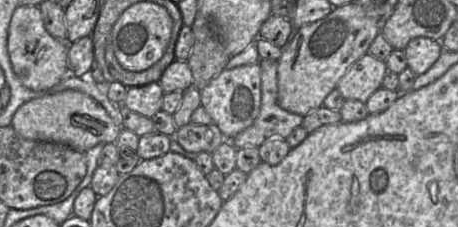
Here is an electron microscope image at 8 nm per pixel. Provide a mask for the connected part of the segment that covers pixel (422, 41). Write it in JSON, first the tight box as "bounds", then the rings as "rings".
{"bounds":[404,37,441,75],"rings":[[[428,37],[414,38],[404,48],[407,67],[416,75],[421,75],[428,71],[437,61],[441,51],[440,41]]]}

